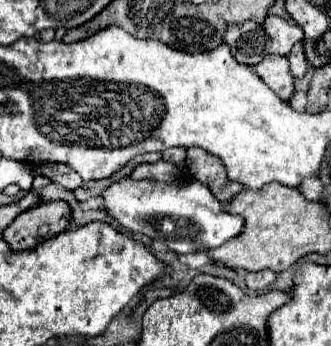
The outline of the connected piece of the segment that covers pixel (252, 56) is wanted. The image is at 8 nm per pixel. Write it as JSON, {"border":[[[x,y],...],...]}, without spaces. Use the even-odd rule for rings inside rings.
{"border":[[[267,16],[263,24],[229,24],[223,38],[231,46],[235,60],[247,66],[255,66],[269,54],[287,56],[293,44],[303,38],[303,32],[289,20]]]}

